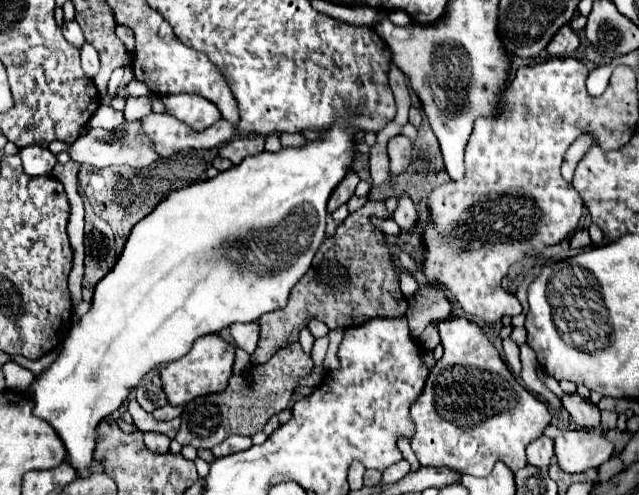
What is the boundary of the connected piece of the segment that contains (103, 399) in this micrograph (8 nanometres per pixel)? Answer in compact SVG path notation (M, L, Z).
M342 117L338 119L328 131L324 131L322 139L320 141L310 141L306 143L304 147L300 149L294 149L294 147L288 147L288 149L280 149L278 153L260 153L256 157L248 157L244 159L240 165L236 167L230 167L228 171L222 171L218 173L214 179L206 179L206 181L200 181L200 183L192 183L188 187L182 187L182 189L176 189L176 191L170 191L168 197L164 201L158 203L158 207L154 207L154 211L150 215L146 215L142 221L138 221L132 231L130 231L130 237L124 245L124 251L122 255L118 257L116 265L112 267L112 271L100 279L100 283L96 285L94 289L94 299L92 299L92 305L90 305L90 311L80 317L80 323L72 327L72 331L68 333L64 345L62 345L62 351L58 355L58 359L40 375L36 377L36 381L32 383L32 387L28 389L28 395L34 399L36 407L34 407L34 415L40 417L40 419L46 419L54 429L56 433L60 435L60 439L64 441L66 445L66 451L68 451L68 457L70 457L70 463L72 467L80 473L80 477L88 477L90 471L88 471L88 465L92 463L92 453L94 453L94 445L96 445L96 427L98 423L108 417L112 411L116 411L128 397L130 389L136 387L144 375L148 371L152 371L154 367L160 367L160 365L166 365L170 361L176 361L180 357L184 357L192 343L202 337L202 335L210 335L210 333L218 333L220 329L232 325L232 323L252 323L252 321L258 321L264 313L270 313L270 311L276 311L276 309L282 309L286 305L286 299L288 299L288 293L290 289L304 277L304 273L310 269L310 263L312 263L312 257L316 255L318 247L322 245L324 241L324 229L326 229L326 203L328 203L328 197L330 193L334 191L334 187L344 179L344 175L352 169L352 161L354 161L354 137L352 133L348 131L348 121Z

